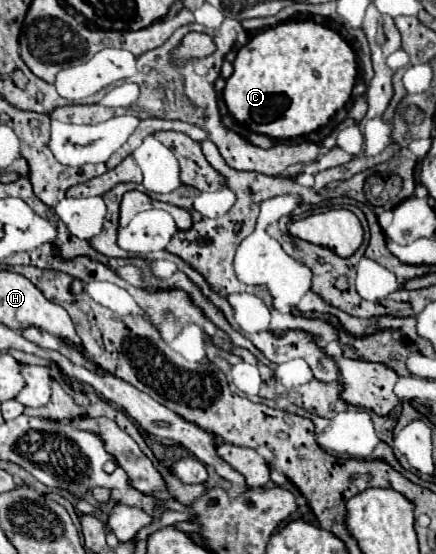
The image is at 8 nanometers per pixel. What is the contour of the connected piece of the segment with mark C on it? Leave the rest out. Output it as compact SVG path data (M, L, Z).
M313 20L283 22L261 30L237 52L233 68L235 72L223 90L223 100L229 112L251 132L265 134L273 140L295 140L327 126L333 114L349 100L357 76L357 60L351 46L337 32Z

